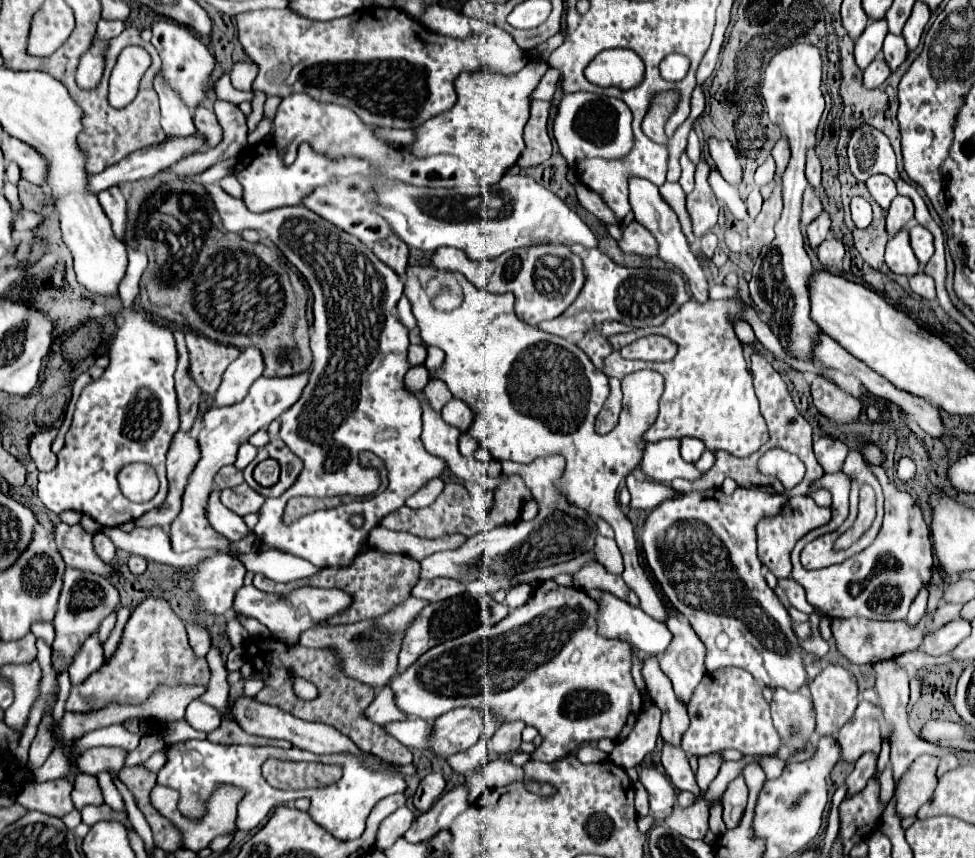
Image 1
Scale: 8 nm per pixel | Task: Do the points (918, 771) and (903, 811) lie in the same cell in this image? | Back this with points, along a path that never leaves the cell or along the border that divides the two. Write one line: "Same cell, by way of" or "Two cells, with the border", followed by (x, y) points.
Same cell, by way of (915, 792)

